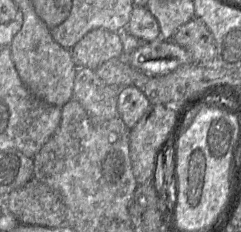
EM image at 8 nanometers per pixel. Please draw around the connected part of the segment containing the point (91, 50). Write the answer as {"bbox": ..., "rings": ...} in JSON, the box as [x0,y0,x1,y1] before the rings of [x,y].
{"bbox":[69,28,123,70],"rings":[[[97,28],[89,31],[69,51],[77,68],[95,70],[105,61],[123,56],[123,45],[119,32]]]}

